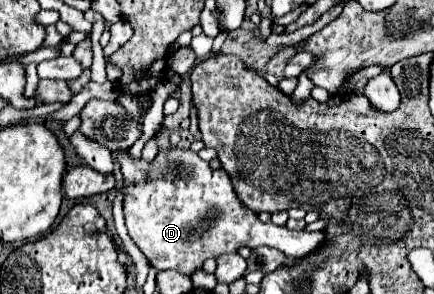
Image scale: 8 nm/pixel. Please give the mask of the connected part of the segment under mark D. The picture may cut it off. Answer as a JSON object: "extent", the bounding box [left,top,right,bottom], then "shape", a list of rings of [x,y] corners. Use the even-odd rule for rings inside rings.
{"extent":[118,151,324,275],"shape":[[[120,151],[118,161],[124,173],[124,217],[130,237],[158,271],[176,269],[190,275],[210,257],[236,253],[240,247],[276,247],[288,257],[304,257],[320,247],[324,233],[290,231],[274,223],[262,223],[256,213],[238,201],[224,169],[212,169],[194,151],[160,151],[152,163],[134,161]]]}

